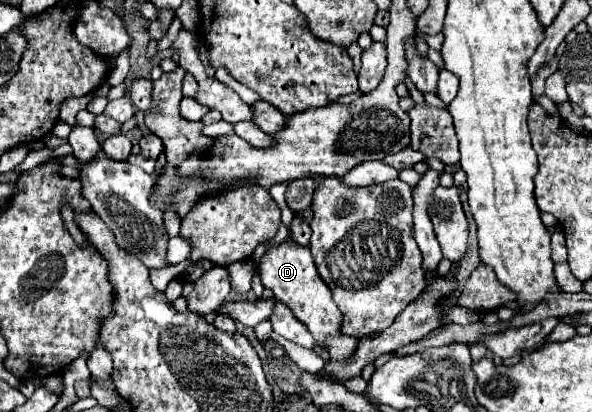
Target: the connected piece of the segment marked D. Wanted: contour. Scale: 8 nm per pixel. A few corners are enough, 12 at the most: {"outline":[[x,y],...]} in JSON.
{"outline":[[294,241],[270,249],[258,273],[298,321],[340,337],[342,313],[312,255]]}

